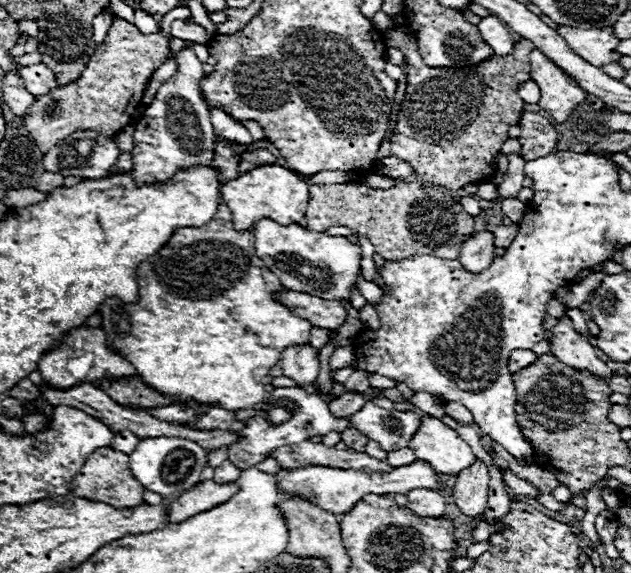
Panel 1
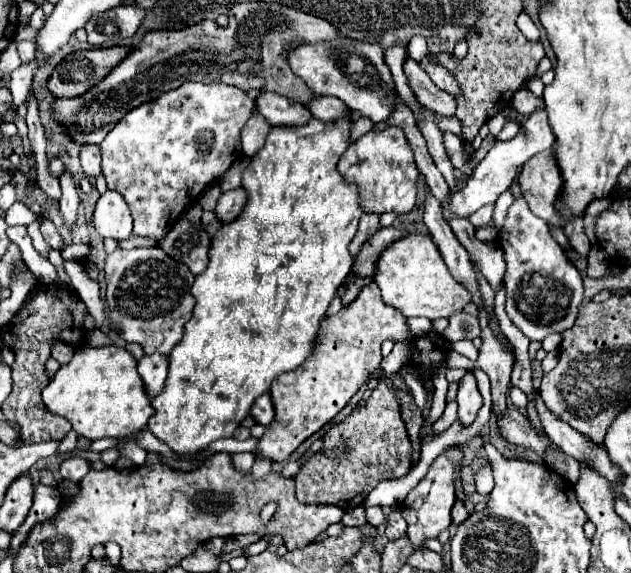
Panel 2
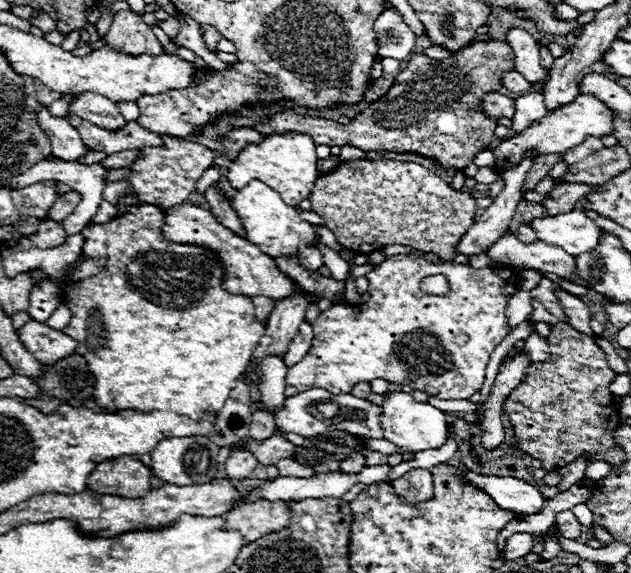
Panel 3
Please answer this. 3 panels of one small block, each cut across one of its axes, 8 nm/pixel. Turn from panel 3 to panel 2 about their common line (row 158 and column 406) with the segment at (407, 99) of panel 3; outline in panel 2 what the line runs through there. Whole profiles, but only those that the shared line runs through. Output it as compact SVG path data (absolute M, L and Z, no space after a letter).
M380 382L366 408L354 410L346 420L324 434L322 450L312 456L296 474L296 498L302 504L332 504L344 512L360 506L378 482L400 478L412 468L412 446L400 418L396 392Z

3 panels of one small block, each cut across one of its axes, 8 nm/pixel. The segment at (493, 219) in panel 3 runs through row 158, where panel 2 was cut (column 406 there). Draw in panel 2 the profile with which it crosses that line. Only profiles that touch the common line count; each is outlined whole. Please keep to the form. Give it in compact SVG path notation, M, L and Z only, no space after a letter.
M392 510L390 516L388 516L388 524L386 524L386 536L388 536L388 540L396 540L396 538L404 536L406 528L408 528L408 524L402 518L400 510Z

